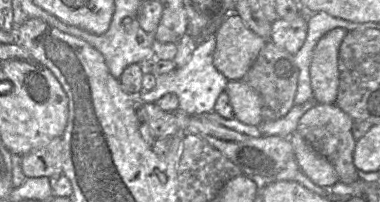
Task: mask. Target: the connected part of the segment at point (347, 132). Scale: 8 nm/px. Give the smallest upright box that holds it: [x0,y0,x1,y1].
[298,104,359,184]

